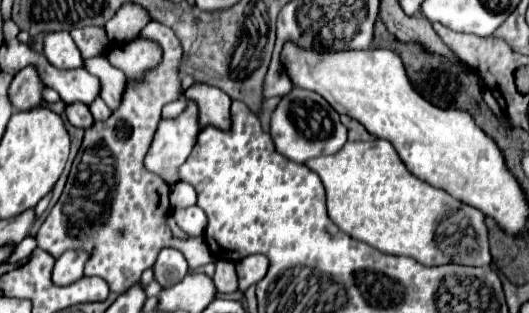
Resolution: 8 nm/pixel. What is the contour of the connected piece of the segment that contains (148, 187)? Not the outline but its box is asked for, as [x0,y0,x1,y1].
[36,21,215,293]

